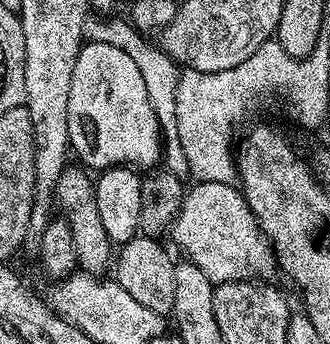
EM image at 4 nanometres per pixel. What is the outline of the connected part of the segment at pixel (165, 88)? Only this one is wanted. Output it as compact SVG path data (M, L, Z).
M91 18L85 25L85 36L88 41L109 42L109 46L117 46L117 50L125 50L133 62L137 62L137 70L141 70L141 78L145 78L145 90L149 90L149 102L153 106L153 114L157 114L159 134L161 137L161 164L169 173L177 179L186 181L191 176L189 163L185 158L184 147L177 134L176 93L180 65L162 47L147 48L144 37L132 28L126 19L107 21L107 18Z

